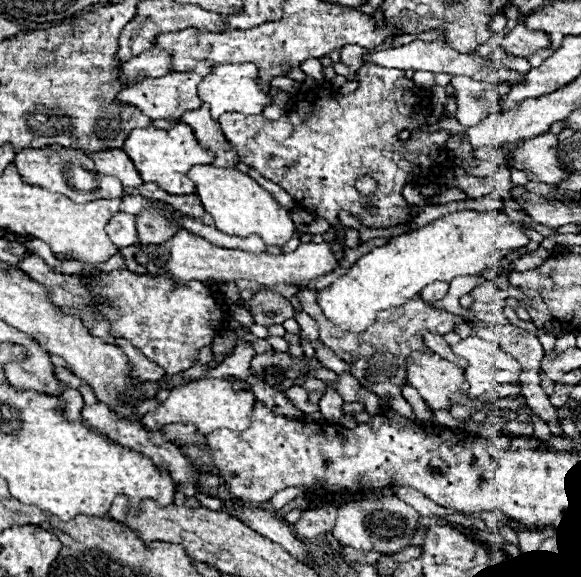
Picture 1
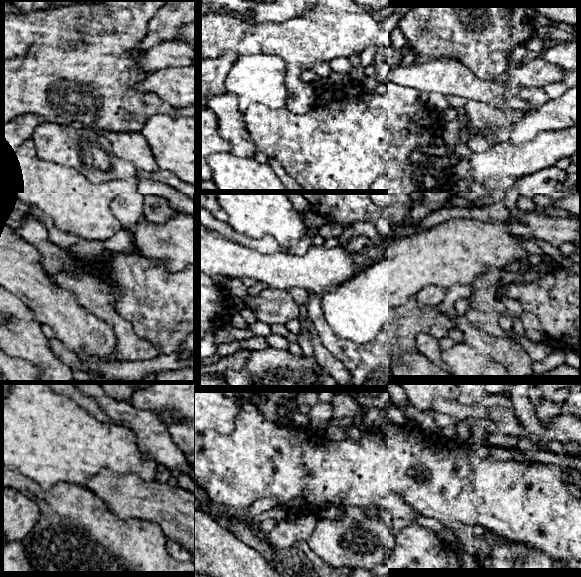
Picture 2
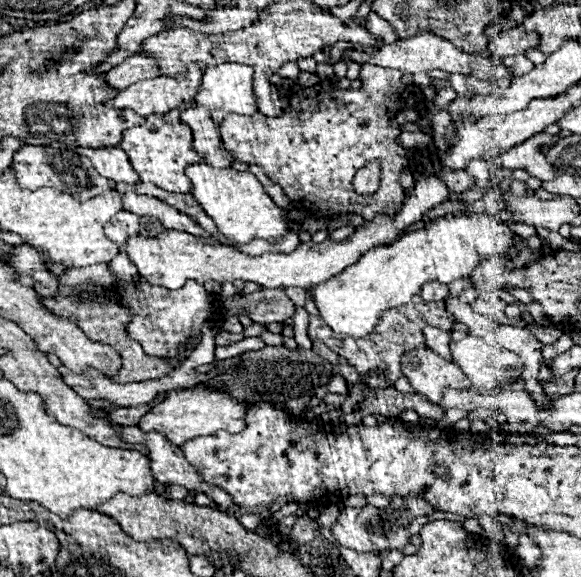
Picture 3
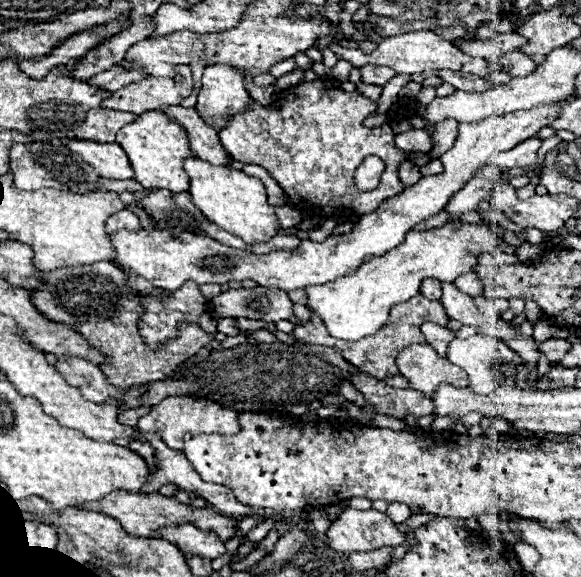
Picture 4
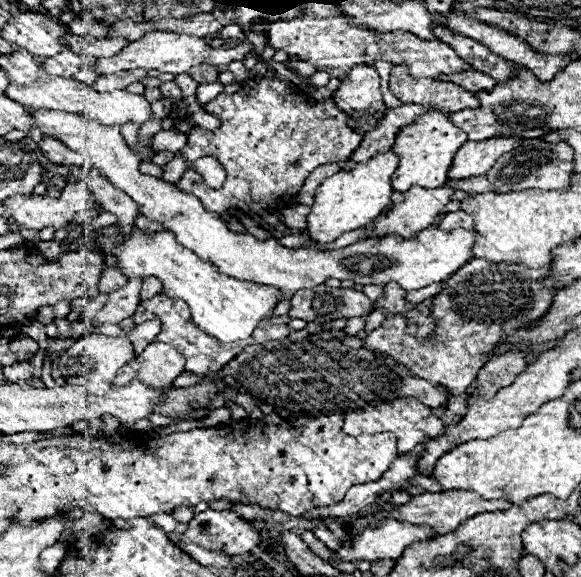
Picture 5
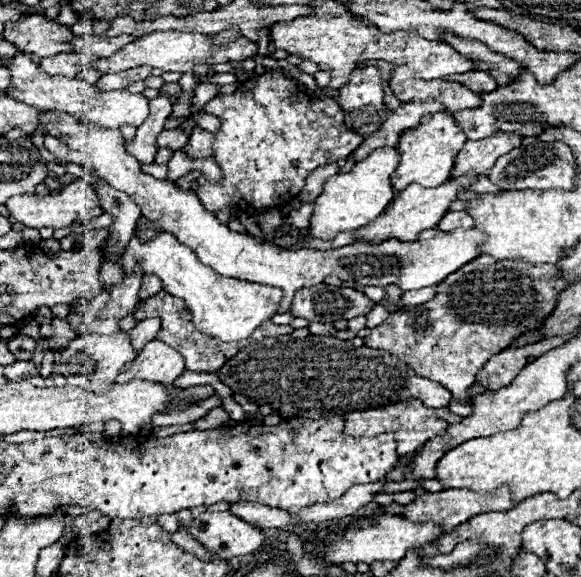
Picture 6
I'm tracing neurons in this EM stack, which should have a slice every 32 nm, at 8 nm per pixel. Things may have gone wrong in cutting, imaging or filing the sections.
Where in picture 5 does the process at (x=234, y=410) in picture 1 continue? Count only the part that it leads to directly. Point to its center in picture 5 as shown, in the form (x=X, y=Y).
(x=411, y=422)

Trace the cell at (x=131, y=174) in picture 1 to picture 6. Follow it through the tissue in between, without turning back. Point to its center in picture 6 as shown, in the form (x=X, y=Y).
(x=478, y=156)

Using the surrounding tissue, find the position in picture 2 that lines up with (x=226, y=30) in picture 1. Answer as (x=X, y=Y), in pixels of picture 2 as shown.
(x=261, y=21)

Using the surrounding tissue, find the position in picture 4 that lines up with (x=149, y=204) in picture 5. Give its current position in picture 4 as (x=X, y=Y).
(x=431, y=204)

